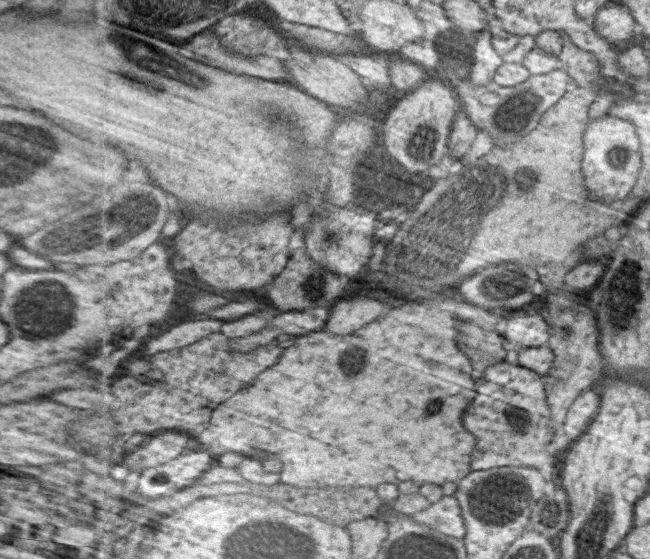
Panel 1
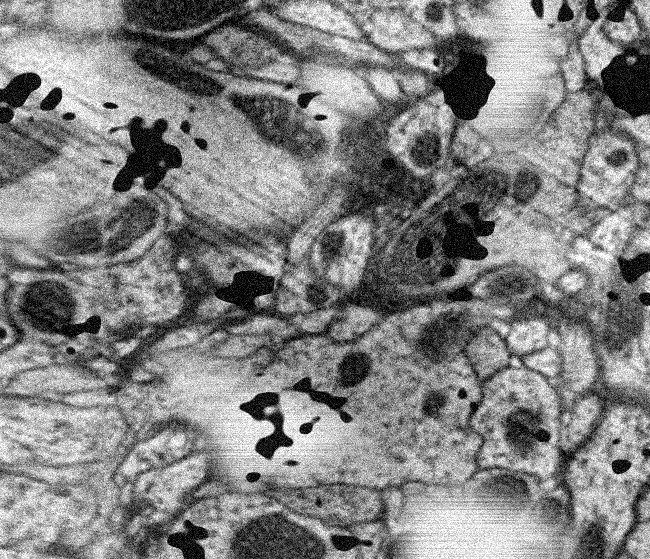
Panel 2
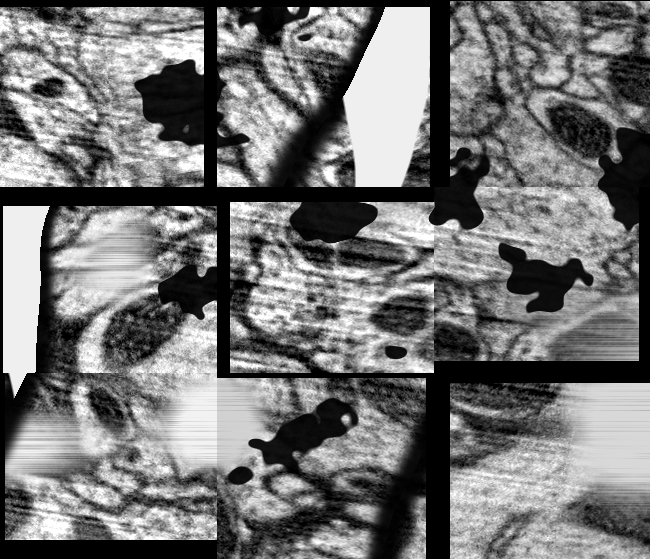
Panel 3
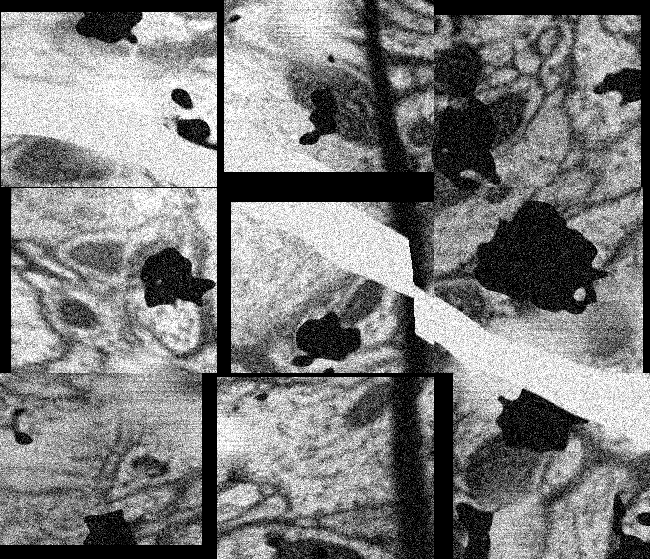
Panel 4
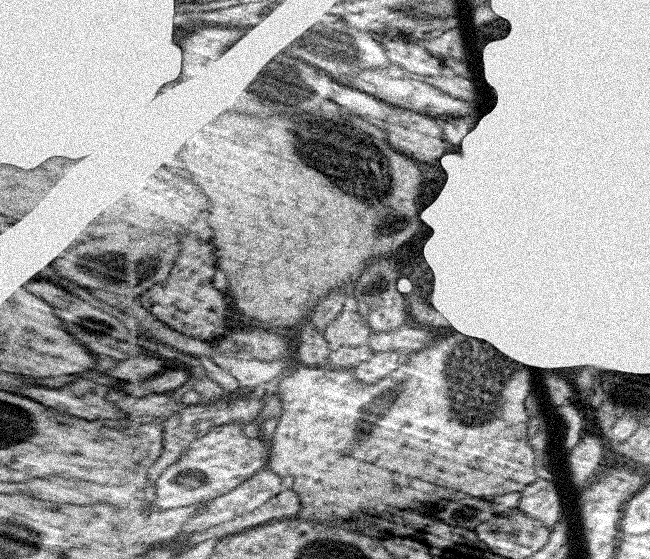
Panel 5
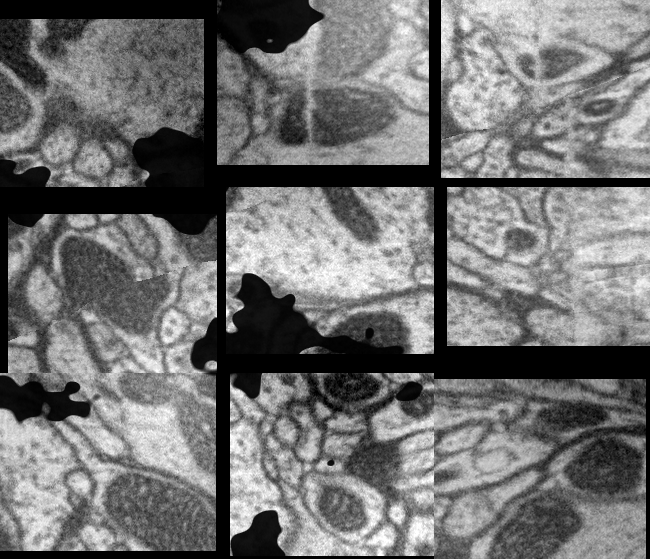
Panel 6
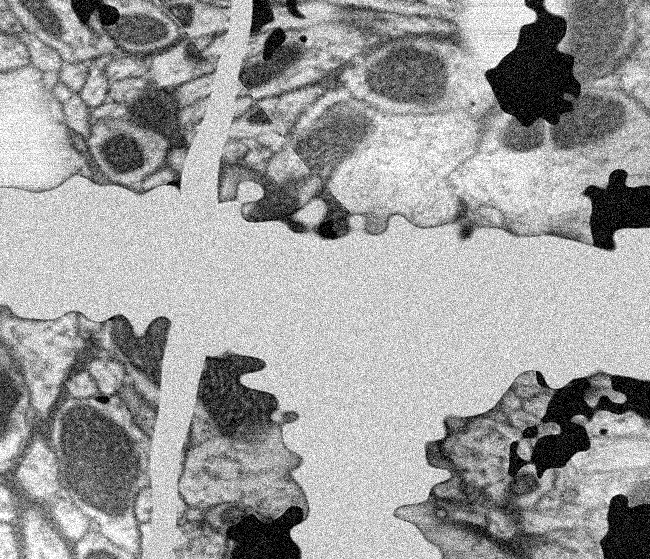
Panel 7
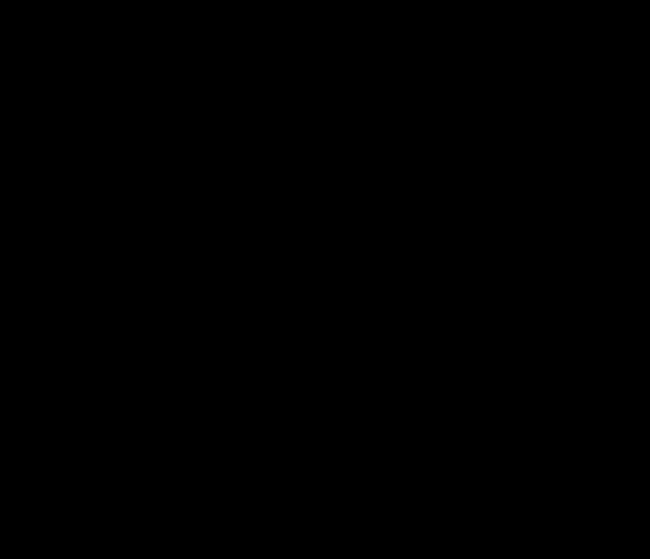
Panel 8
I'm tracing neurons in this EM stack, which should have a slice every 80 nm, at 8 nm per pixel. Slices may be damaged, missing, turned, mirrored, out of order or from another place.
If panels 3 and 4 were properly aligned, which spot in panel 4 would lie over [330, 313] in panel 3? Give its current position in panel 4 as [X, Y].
[127, 320]

